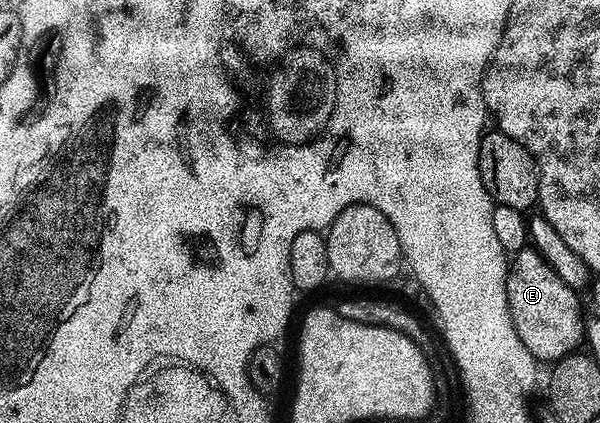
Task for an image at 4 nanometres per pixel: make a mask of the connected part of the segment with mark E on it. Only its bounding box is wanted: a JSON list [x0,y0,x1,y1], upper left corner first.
[506,246,584,362]

